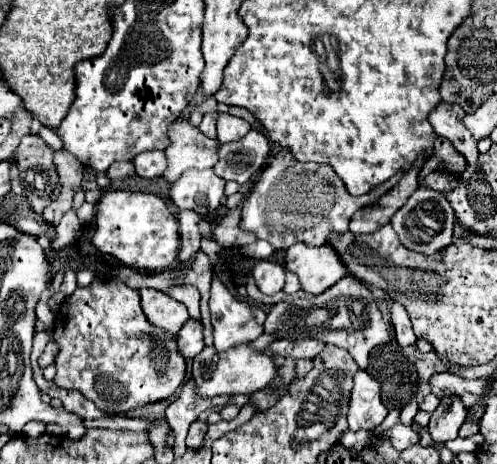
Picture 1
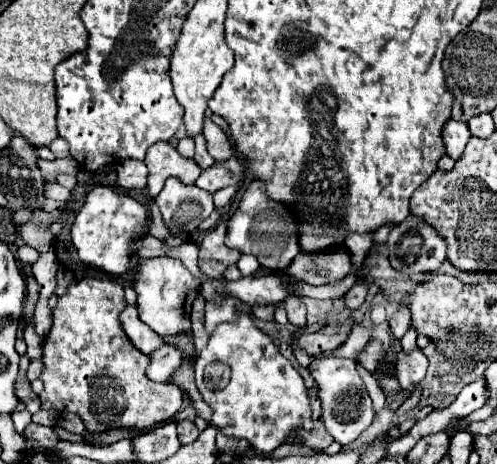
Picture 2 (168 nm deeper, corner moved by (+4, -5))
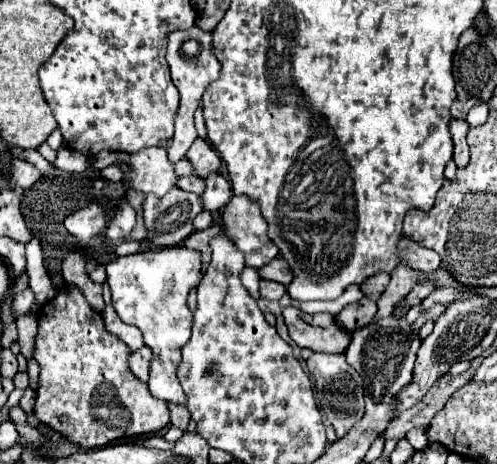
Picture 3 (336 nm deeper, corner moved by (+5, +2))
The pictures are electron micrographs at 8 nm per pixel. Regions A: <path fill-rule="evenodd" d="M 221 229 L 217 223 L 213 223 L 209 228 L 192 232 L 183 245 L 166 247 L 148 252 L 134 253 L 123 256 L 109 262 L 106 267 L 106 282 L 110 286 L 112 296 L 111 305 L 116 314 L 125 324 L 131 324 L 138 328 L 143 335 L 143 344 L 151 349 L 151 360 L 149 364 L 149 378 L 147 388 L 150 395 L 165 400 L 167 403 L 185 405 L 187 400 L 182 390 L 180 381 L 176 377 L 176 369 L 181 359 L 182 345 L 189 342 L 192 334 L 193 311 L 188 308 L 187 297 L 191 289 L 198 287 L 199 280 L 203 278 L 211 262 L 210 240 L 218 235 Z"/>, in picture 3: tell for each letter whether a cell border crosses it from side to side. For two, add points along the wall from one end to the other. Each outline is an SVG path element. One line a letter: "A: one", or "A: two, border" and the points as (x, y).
A: two, border (182, 245), (197, 250), (200, 253), (200, 269), (203, 272)

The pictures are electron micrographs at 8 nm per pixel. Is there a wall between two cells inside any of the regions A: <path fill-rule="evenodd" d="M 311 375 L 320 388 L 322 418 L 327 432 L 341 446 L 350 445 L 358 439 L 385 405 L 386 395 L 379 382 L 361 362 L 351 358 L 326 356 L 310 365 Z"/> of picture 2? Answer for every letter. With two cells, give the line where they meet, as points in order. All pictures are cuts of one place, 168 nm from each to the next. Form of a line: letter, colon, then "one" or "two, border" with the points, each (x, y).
A: two, border (356, 362), (355, 369), (364, 384), (376, 413)

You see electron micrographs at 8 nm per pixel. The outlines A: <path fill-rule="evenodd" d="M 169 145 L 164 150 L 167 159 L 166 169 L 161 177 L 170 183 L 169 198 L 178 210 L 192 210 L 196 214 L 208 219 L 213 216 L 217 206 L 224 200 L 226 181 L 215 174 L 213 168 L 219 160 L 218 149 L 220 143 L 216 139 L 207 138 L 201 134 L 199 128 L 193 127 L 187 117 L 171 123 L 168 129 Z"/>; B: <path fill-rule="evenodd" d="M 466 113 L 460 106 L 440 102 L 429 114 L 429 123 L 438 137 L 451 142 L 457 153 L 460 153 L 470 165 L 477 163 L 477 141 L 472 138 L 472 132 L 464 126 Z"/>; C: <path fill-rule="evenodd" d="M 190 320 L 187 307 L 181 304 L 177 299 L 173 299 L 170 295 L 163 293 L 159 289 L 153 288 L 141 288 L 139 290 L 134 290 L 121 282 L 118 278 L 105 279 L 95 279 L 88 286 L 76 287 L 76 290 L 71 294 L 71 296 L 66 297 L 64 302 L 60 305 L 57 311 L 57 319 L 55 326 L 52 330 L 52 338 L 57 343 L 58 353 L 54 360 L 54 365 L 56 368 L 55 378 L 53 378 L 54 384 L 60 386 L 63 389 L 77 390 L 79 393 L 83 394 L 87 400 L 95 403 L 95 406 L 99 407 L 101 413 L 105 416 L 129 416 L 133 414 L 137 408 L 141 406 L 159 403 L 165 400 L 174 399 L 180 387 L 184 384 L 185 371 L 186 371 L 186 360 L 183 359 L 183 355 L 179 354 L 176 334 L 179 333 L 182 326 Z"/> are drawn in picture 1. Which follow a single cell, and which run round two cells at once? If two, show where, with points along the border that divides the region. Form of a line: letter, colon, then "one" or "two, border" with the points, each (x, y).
A: two, border (212, 169), (188, 168), (175, 181), (170, 183)
B: one
C: two, border (138, 290), (140, 306), (144, 316), (154, 325), (175, 335)

